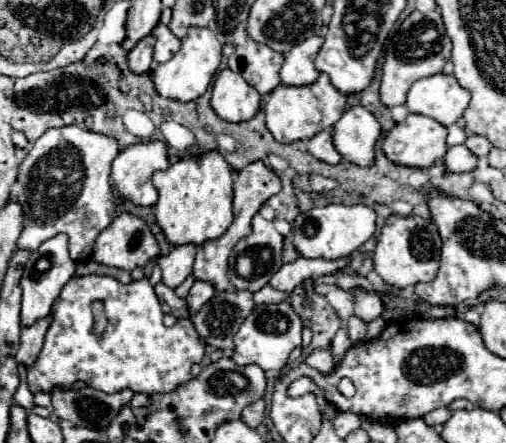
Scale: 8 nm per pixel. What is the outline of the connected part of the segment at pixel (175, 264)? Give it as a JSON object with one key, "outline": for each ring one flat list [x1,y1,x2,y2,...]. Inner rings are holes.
{"outline":[[194,243,178,245,168,255,151,260,143,269,144,276,149,278,151,269,159,266,162,269,162,283,170,289,176,289,192,273,196,251,198,251,198,247]]}

